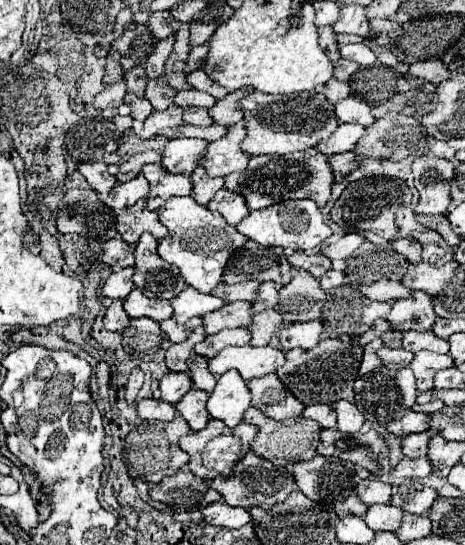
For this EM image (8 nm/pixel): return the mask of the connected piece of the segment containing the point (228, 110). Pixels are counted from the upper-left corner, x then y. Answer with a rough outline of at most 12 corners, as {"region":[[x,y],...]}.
{"region":[[253,88],[229,92],[209,110],[215,124],[233,126],[243,118],[239,100]]}

